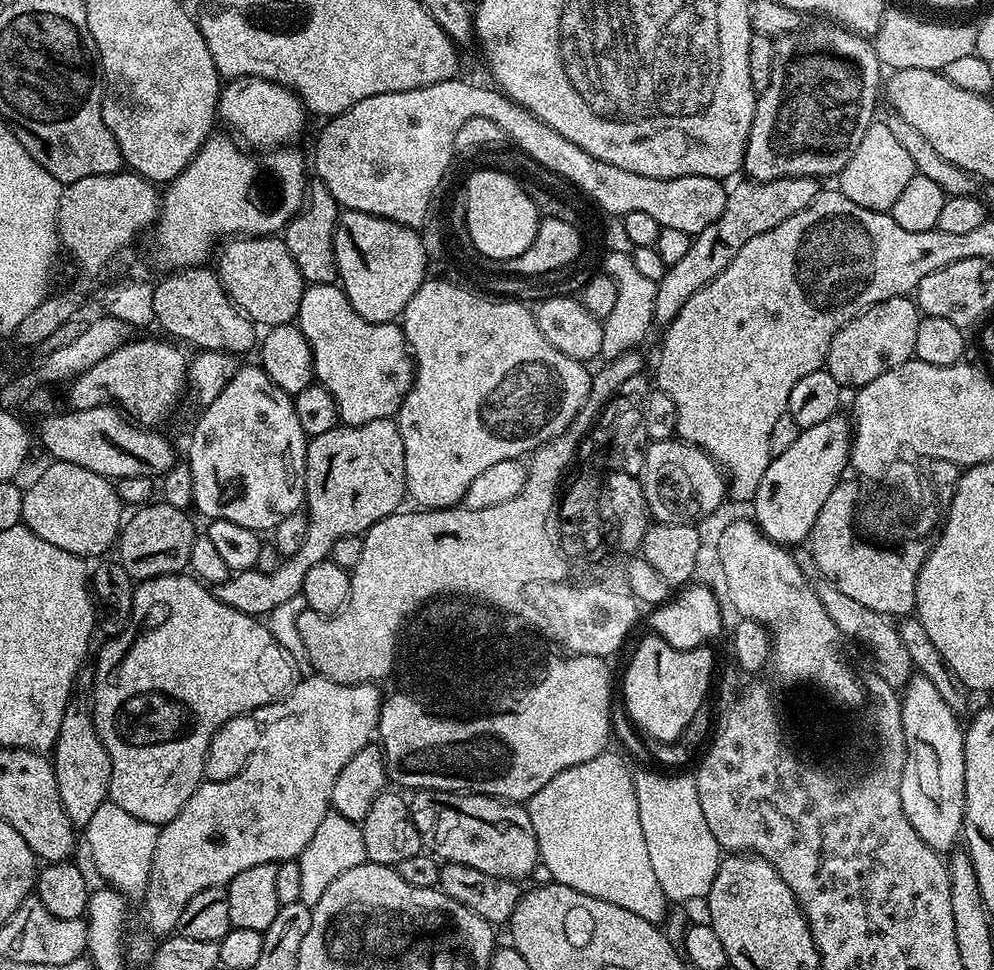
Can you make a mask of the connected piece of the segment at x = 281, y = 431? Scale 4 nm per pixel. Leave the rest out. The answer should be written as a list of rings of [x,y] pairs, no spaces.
[[[252,362],[252,364],[246,365],[245,368],[244,365],[237,367],[234,378],[228,380],[222,394],[218,394],[218,398],[214,398],[214,402],[203,405],[202,411],[204,413],[197,418],[196,425],[192,428],[192,441],[188,444],[188,456],[186,456],[186,463],[190,466],[190,474],[194,478],[192,503],[195,511],[200,511],[205,516],[205,521],[225,520],[226,522],[235,522],[237,526],[246,526],[257,534],[267,533],[269,530],[276,528],[278,522],[282,522],[296,512],[301,511],[304,504],[304,459],[306,458],[309,437],[305,436],[302,426],[298,422],[293,397],[289,396],[286,390],[282,390],[282,386],[275,384],[270,378],[270,374],[266,374],[266,370],[261,368],[259,363]]]

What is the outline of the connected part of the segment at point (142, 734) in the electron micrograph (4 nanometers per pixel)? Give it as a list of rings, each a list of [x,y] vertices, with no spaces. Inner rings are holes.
[[[175,572],[169,576],[139,581],[132,594],[132,611],[126,621],[126,627],[128,629],[121,636],[106,641],[96,656],[90,697],[92,721],[98,730],[101,742],[106,746],[106,754],[110,754],[112,763],[112,777],[108,787],[110,799],[118,806],[122,806],[126,814],[134,814],[134,818],[142,818],[142,822],[163,826],[176,817],[182,806],[186,806],[190,794],[194,794],[196,787],[204,780],[204,759],[218,729],[230,718],[255,713],[256,709],[274,703],[281,696],[287,696],[297,683],[298,675],[291,658],[271,636],[267,623],[261,622],[257,617],[242,614],[242,610],[234,610],[232,606],[226,606],[217,598],[209,585],[201,584],[191,574]]]

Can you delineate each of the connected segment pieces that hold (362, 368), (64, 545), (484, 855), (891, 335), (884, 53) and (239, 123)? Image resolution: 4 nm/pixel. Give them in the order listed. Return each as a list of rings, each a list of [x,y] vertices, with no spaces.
[[[339,283],[307,285],[296,320],[302,334],[306,334],[306,342],[310,342],[315,379],[323,388],[330,390],[338,406],[341,425],[387,420],[399,413],[406,394],[412,388],[414,375],[414,361],[406,347],[404,330],[399,323],[368,324],[366,318],[362,318],[354,310],[354,306],[350,306]]]
[[[57,460],[49,463],[49,468],[33,482],[29,488],[23,489],[22,523],[38,538],[46,538],[46,542],[58,546],[58,550],[66,550],[70,554],[81,558],[100,556],[108,547],[117,543],[122,527],[122,505],[113,481],[102,474],[94,474],[94,470],[86,470],[86,466],[74,466],[70,462]]]
[[[420,790],[415,793],[416,797],[411,797],[410,807],[412,817],[414,818],[414,826],[418,826],[418,834],[420,835],[420,843],[431,855],[439,858],[441,861],[449,864],[461,864],[462,866],[470,866],[474,870],[482,870],[482,874],[490,874],[497,880],[514,880],[523,881],[523,876],[531,874],[540,864],[540,851],[538,850],[538,838],[534,834],[534,826],[530,822],[530,814],[527,807],[521,806],[516,802],[506,800],[497,800],[494,796],[475,796],[469,792],[429,792]]]
[[[911,295],[886,298],[886,302],[870,306],[865,312],[858,314],[858,318],[846,322],[846,326],[842,326],[838,334],[834,334],[834,342],[830,342],[830,350],[824,359],[824,368],[830,378],[840,384],[841,389],[859,390],[862,386],[874,382],[878,374],[886,374],[886,370],[894,370],[894,366],[902,366],[902,362],[915,357],[914,341],[918,335],[918,322],[921,318],[922,313]]]
[[[885,11],[880,28],[873,39],[875,52],[883,67],[891,71],[902,69],[934,69],[941,71],[957,58],[966,58],[976,51],[975,23],[931,24],[904,12]]]
[[[249,76],[227,81],[221,87],[217,113],[223,123],[225,121],[232,126],[231,131],[235,135],[240,134],[239,139],[243,143],[248,142],[258,150],[291,143],[291,139],[299,134],[304,124],[304,116],[306,117],[303,101],[296,93],[272,80]]]

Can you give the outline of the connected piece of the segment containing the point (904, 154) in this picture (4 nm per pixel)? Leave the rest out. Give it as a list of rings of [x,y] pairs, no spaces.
[[[873,122],[862,134],[862,142],[858,142],[858,150],[846,162],[846,166],[838,177],[838,190],[850,202],[862,206],[866,210],[891,213],[894,202],[898,202],[902,190],[917,176],[917,170],[910,154],[894,139],[890,126],[883,122]]]

